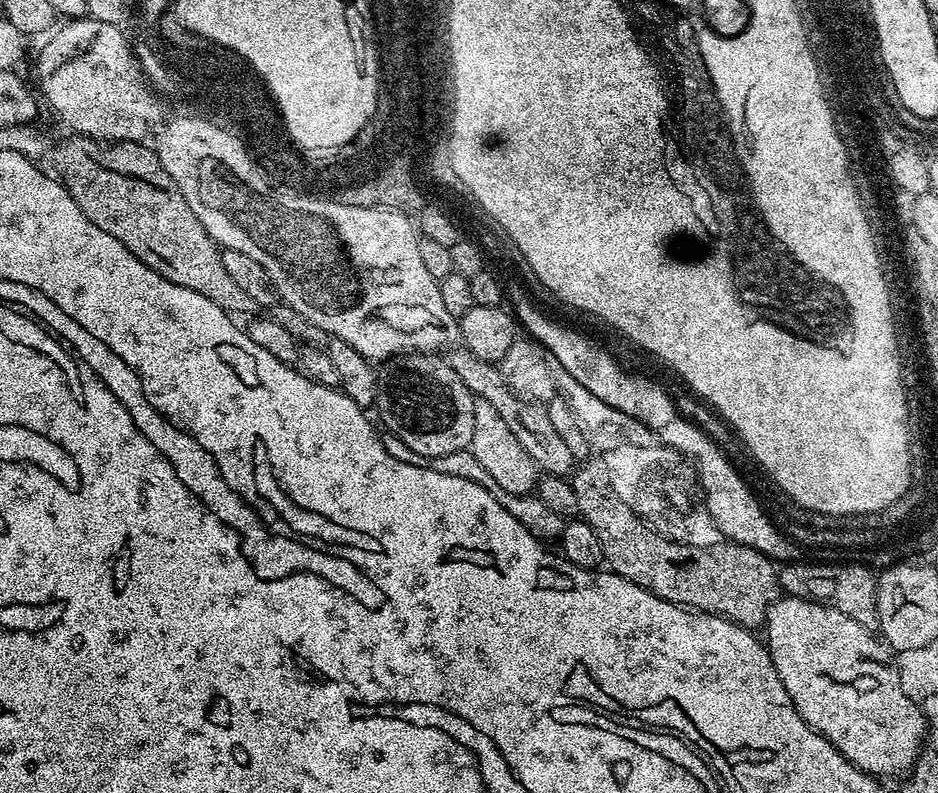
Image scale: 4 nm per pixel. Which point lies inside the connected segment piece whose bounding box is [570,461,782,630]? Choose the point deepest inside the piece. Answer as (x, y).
(730, 580)

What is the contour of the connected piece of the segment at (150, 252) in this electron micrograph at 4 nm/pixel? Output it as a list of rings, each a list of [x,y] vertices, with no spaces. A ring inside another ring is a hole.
[[[58,158],[62,178],[59,180],[70,194],[70,198],[78,198],[78,206],[98,230],[106,230],[110,238],[118,238],[134,258],[138,258],[150,270],[154,270],[162,278],[174,282],[178,286],[186,286],[186,290],[194,290],[198,294],[206,294],[210,302],[224,309],[229,314],[253,311],[252,300],[226,274],[226,266],[222,266],[222,251],[210,234],[206,234],[206,226],[194,218],[194,210],[182,198],[182,190],[178,186],[168,186],[164,178],[164,188],[144,188],[138,190],[136,182],[128,180],[128,174],[106,170],[102,172],[86,158]],[[142,196],[144,204],[136,206],[136,198]]]

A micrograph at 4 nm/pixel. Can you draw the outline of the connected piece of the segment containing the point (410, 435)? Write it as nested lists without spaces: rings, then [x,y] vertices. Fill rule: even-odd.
[[[414,352],[405,360],[408,361],[404,368],[388,368],[379,373],[375,407],[380,408],[381,422],[416,458],[454,454],[454,450],[467,449],[474,438],[477,397],[472,395],[466,382],[454,374],[451,363],[443,355]]]

